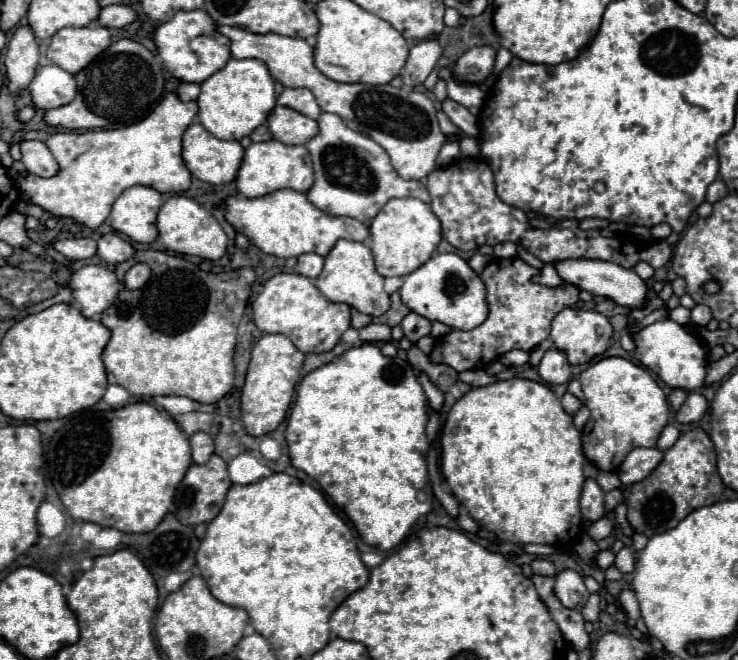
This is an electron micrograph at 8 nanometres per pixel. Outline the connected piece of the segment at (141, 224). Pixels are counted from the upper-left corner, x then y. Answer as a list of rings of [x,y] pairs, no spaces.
[[[149,186],[127,188],[113,204],[113,230],[129,236],[133,242],[151,244],[157,238],[157,212],[163,204],[163,194]]]

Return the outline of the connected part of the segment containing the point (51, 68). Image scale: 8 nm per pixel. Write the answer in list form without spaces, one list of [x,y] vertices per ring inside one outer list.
[[[49,64],[37,70],[35,78],[29,84],[29,92],[35,108],[49,110],[69,104],[75,98],[77,84],[73,74],[65,72],[55,64]]]

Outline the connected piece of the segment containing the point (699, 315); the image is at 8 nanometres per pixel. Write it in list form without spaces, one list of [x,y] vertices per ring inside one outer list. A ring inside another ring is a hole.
[[[697,304],[697,306],[691,310],[691,320],[693,320],[693,324],[697,324],[697,326],[707,326],[709,320],[711,320],[711,310],[709,310],[707,306],[703,306],[703,304]]]

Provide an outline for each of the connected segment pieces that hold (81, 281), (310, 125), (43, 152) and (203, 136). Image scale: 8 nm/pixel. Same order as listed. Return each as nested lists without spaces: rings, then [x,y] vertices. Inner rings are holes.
[[[83,266],[73,272],[69,282],[75,298],[75,306],[87,318],[103,314],[121,290],[121,282],[107,266]]]
[[[275,106],[267,124],[275,140],[283,144],[307,144],[319,134],[317,120],[311,120],[287,106]]]
[[[21,142],[21,162],[31,174],[51,178],[59,174],[59,164],[43,142]]]
[[[199,122],[191,124],[183,134],[183,160],[191,170],[191,174],[203,182],[209,182],[215,186],[233,182],[241,168],[243,156],[245,156],[245,150],[237,140],[219,140],[211,132],[207,132]]]

